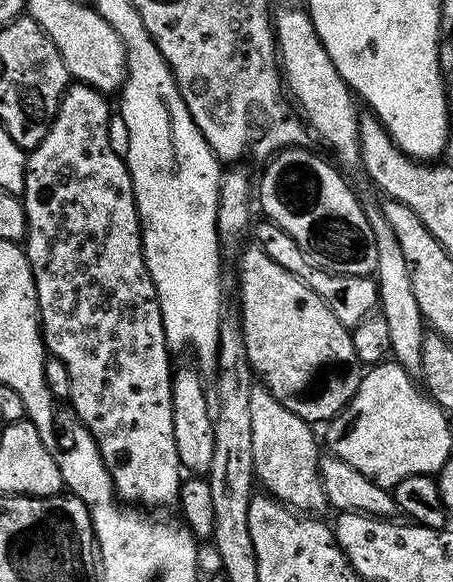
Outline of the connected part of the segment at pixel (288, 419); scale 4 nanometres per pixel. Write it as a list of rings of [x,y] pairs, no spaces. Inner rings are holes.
[[[262,386],[252,387],[249,394],[249,418],[253,418],[253,466],[258,483],[280,504],[303,514],[319,514],[328,507],[321,486],[319,461],[321,451],[315,441],[316,429],[297,418],[293,410],[285,410],[271,391]]]

